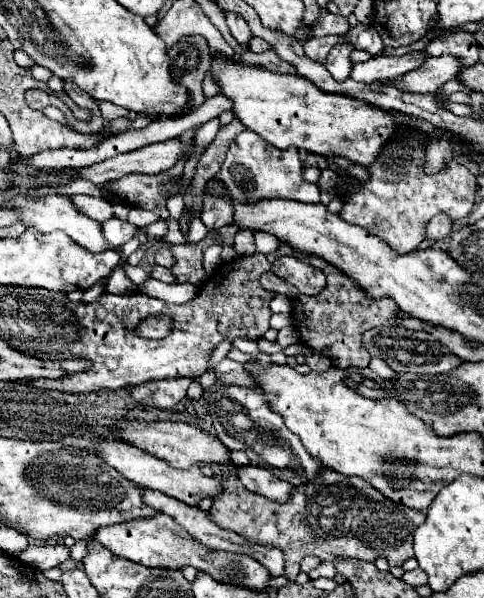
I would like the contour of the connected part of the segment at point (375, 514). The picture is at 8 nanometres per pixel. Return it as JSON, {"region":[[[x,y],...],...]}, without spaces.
{"region":[[[323,465],[323,475],[319,475],[315,483],[307,483],[307,487],[295,487],[295,495],[291,495],[291,503],[275,503],[271,499],[263,499],[261,495],[247,491],[243,485],[237,483],[237,475],[225,477],[221,481],[221,487],[223,487],[223,495],[213,497],[213,507],[209,511],[215,523],[219,523],[219,527],[227,527],[243,535],[251,543],[279,547],[285,555],[285,577],[289,581],[295,581],[295,577],[299,575],[301,559],[307,555],[315,555],[321,561],[333,561],[339,557],[375,561],[377,557],[383,557],[389,561],[389,565],[403,565],[407,559],[413,557],[413,533],[417,525],[425,521],[425,511],[397,505],[391,499],[383,497],[367,481],[359,477],[341,475],[325,465]]]}

